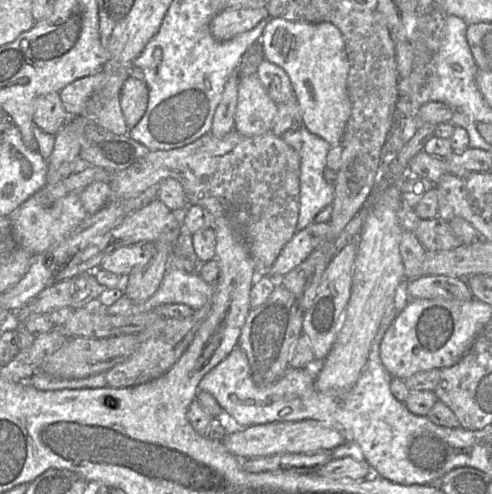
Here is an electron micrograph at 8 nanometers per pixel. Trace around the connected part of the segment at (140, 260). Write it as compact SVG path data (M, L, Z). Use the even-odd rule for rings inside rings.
M139 242L122 246L106 256L99 268L118 276L128 276L134 268L146 265L154 254L153 243Z

